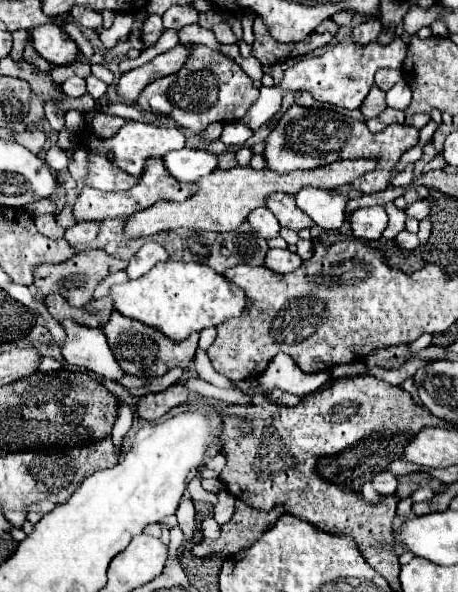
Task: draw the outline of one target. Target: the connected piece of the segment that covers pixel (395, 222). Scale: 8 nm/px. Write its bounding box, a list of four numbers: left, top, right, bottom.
[383,204,407,240]

